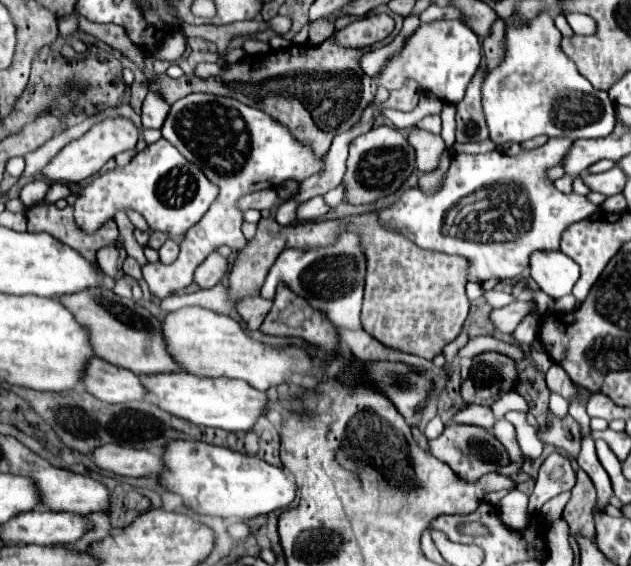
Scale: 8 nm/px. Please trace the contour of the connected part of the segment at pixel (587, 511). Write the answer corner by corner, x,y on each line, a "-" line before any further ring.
579,469
576,473
576,484
572,488
572,500
564,508
564,520
570,526
572,538
586,536
594,540
594,500
596,488
586,472

